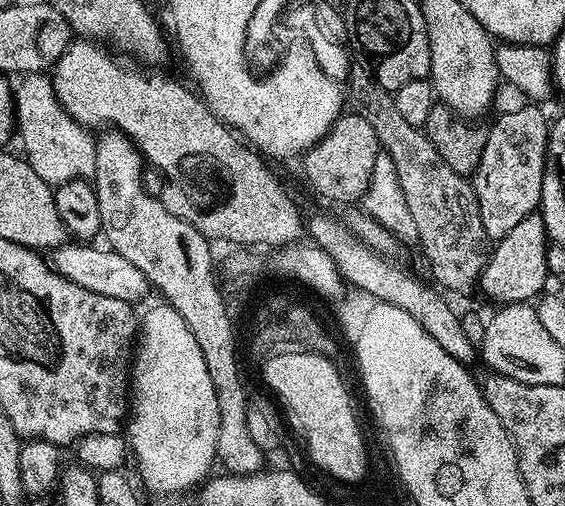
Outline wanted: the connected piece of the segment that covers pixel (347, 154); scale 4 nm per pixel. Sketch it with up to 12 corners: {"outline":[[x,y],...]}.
{"outline":[[347,111],[303,154],[325,200],[362,202],[380,152],[377,131]]}

